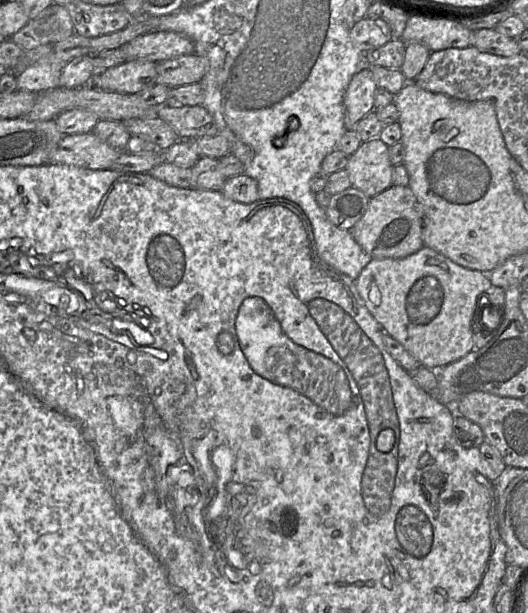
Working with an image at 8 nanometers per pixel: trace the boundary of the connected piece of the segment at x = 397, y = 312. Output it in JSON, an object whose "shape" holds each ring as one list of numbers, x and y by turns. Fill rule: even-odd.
{"shape":[[425,245,404,258,372,258,355,281,366,307,384,331,431,370,439,370,474,349,473,322,480,315,479,298,488,295,485,292,492,287,488,274,456,264]]}

